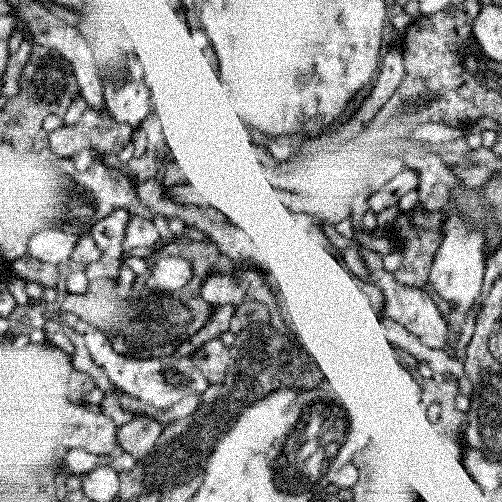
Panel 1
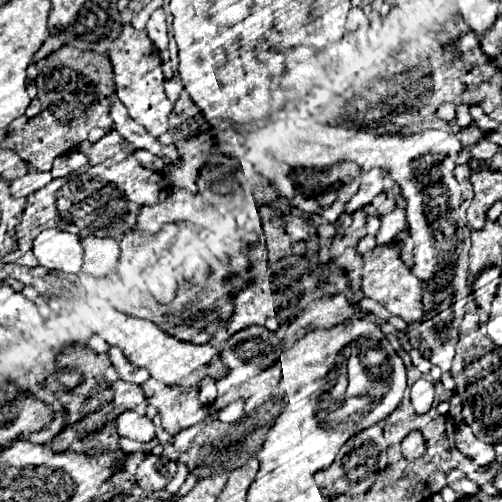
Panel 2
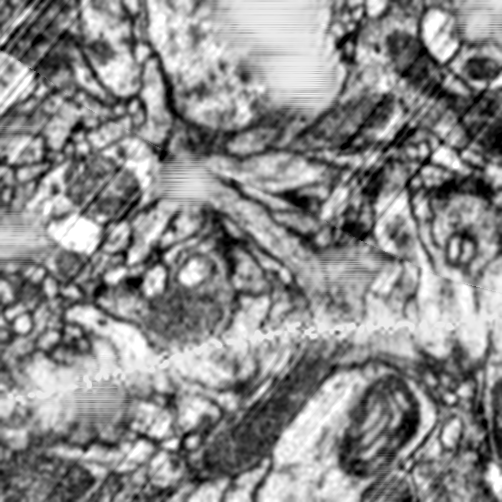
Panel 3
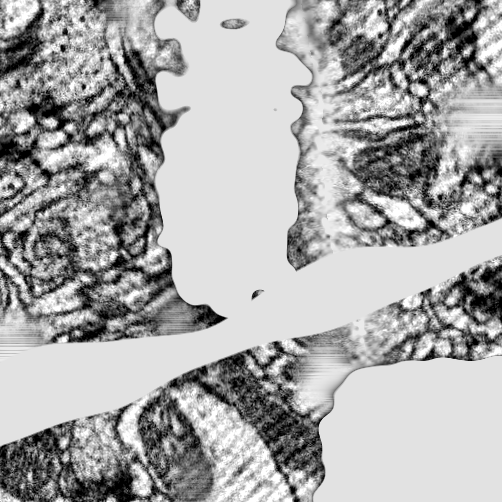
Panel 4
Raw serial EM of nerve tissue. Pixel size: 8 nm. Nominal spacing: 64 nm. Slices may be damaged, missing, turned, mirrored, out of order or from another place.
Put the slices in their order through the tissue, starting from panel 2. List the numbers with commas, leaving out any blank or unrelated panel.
2, 3, 1, 4

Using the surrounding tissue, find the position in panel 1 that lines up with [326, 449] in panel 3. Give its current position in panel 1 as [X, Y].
[261, 463]

